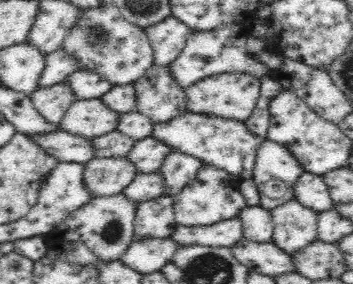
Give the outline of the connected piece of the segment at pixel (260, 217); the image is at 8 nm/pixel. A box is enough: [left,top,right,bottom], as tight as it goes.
[237,206,274,243]

